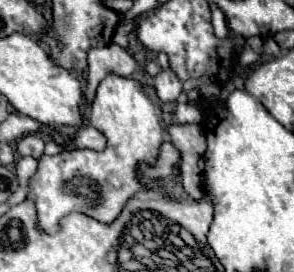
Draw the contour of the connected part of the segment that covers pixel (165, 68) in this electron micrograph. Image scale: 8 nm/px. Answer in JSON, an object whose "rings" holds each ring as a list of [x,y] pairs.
{"rings":[[[158,52],[156,62],[158,62],[160,68],[162,68],[162,70],[158,72],[158,76],[154,78],[156,94],[158,94],[158,98],[160,98],[164,104],[174,102],[174,100],[180,96],[180,92],[182,92],[182,82],[180,82],[178,76],[174,74],[174,70],[170,68],[170,60],[168,60],[168,56],[166,56],[164,52]]]}

